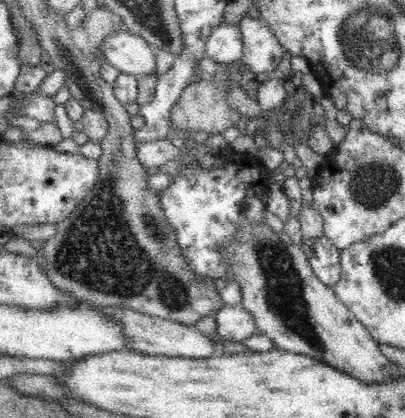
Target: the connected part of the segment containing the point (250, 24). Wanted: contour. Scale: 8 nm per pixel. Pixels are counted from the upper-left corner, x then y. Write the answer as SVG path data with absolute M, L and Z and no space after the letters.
M250 16L244 17L238 26L244 41L240 61L254 73L272 73L287 53L274 36L272 28L265 20Z

